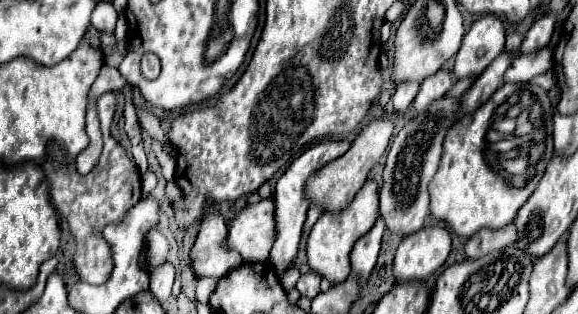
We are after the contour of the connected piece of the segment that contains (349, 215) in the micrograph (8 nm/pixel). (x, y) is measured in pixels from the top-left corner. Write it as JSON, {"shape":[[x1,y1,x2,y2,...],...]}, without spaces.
{"shape":[[368,179,346,209,342,209,338,213,324,211,320,215,320,219,314,223,314,227,308,235,308,243,306,243,310,269,320,273,322,277,326,277,330,283,342,283,350,275,348,255,350,255,354,243,360,237,364,237,364,233,368,233,370,227,374,227,378,215,380,215,378,213,378,185,374,179]]}

